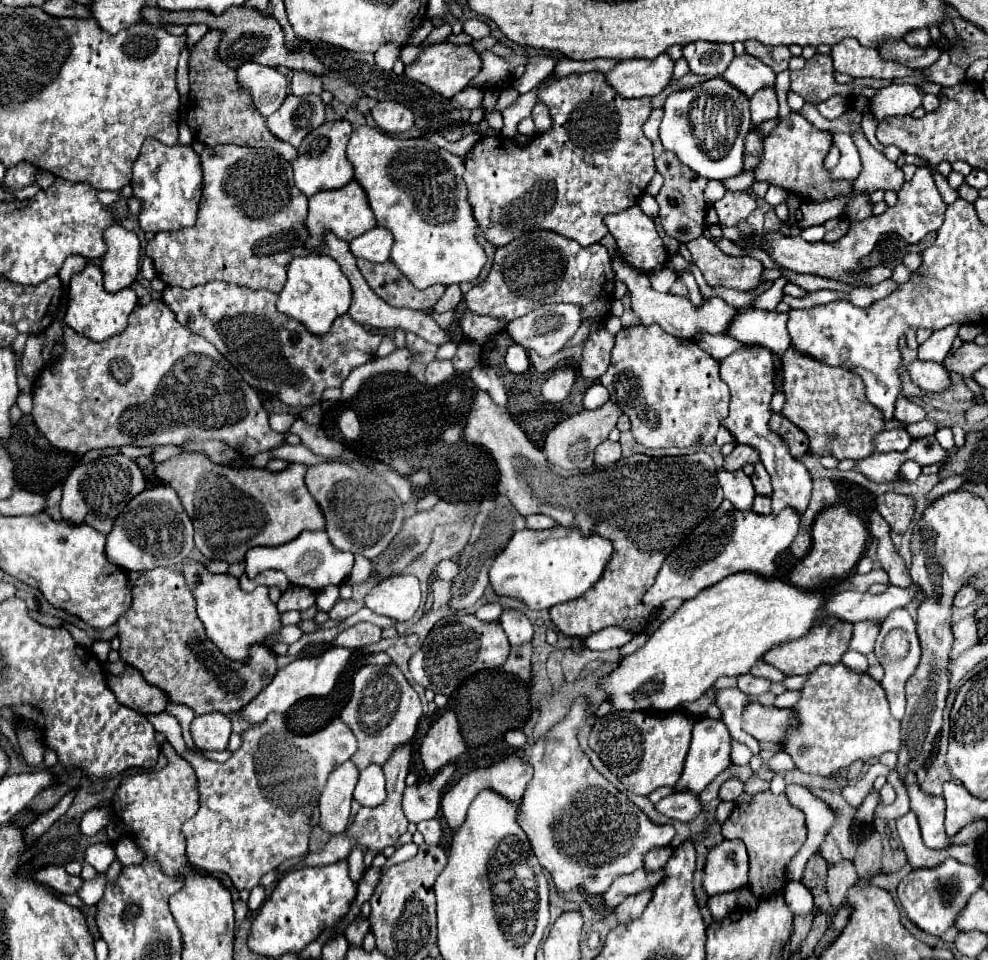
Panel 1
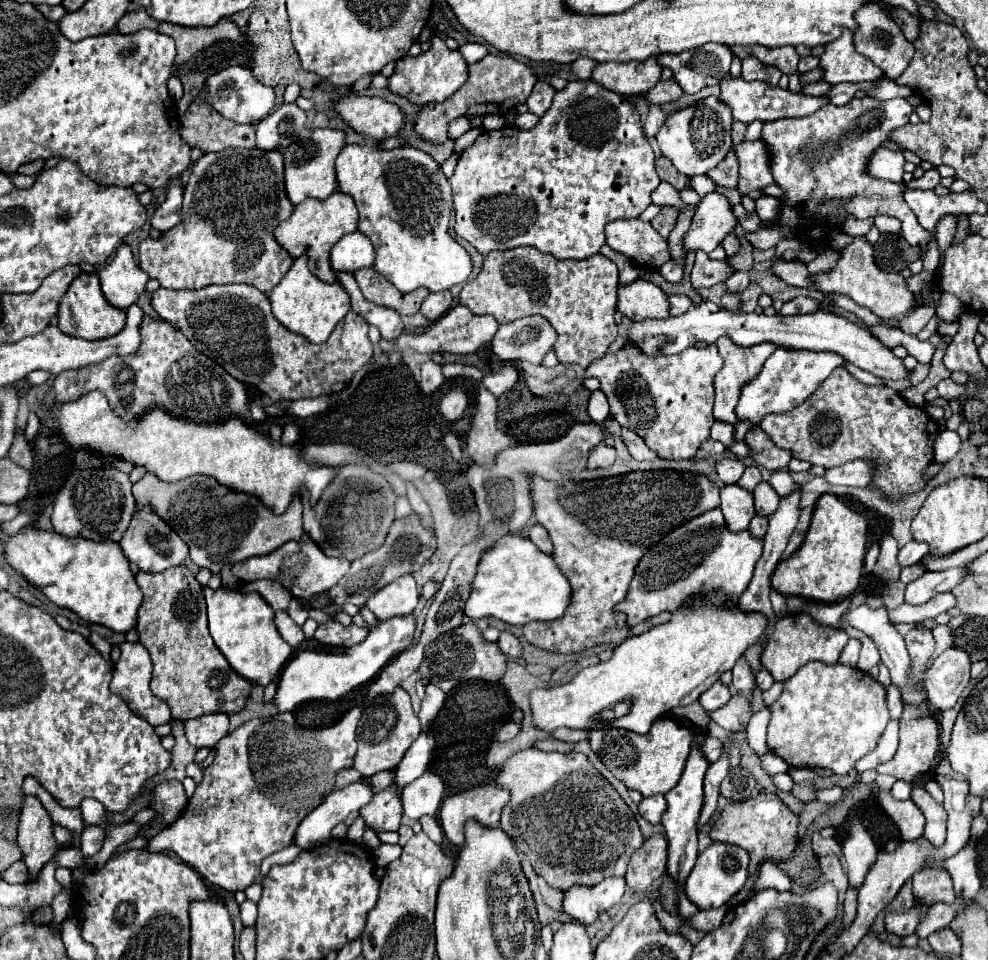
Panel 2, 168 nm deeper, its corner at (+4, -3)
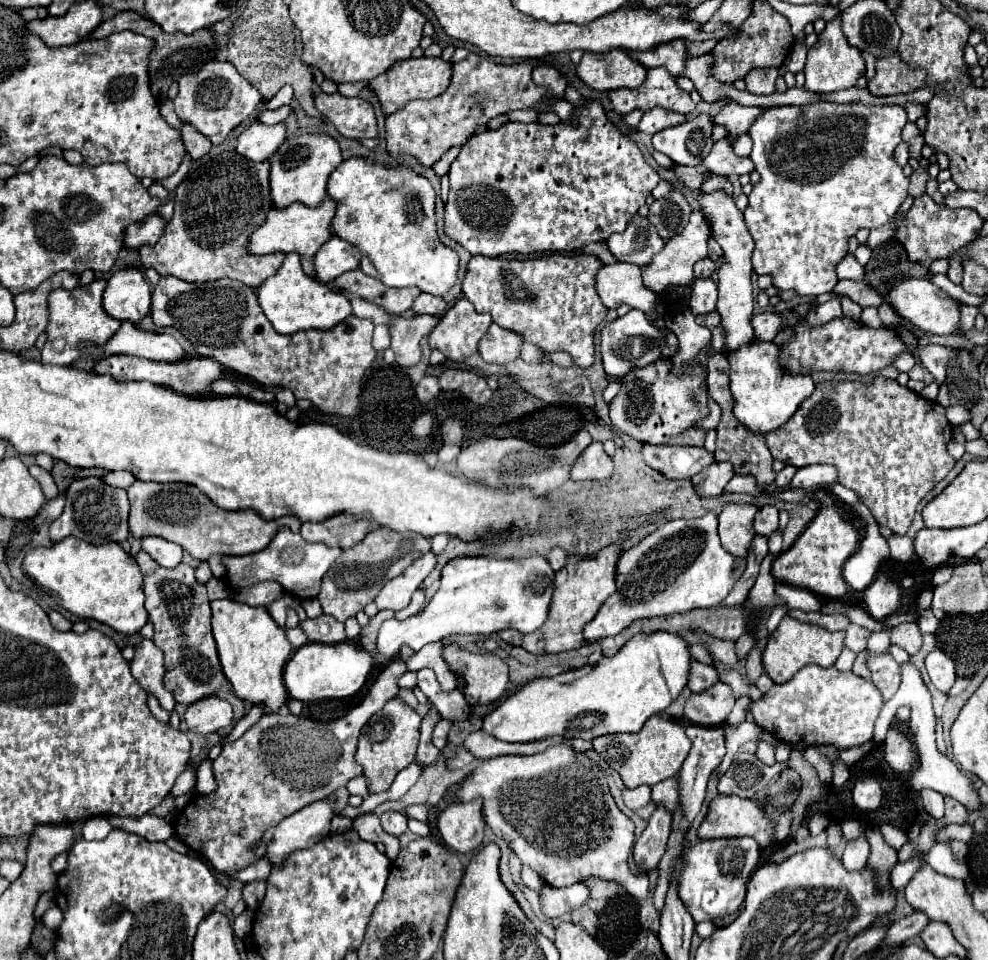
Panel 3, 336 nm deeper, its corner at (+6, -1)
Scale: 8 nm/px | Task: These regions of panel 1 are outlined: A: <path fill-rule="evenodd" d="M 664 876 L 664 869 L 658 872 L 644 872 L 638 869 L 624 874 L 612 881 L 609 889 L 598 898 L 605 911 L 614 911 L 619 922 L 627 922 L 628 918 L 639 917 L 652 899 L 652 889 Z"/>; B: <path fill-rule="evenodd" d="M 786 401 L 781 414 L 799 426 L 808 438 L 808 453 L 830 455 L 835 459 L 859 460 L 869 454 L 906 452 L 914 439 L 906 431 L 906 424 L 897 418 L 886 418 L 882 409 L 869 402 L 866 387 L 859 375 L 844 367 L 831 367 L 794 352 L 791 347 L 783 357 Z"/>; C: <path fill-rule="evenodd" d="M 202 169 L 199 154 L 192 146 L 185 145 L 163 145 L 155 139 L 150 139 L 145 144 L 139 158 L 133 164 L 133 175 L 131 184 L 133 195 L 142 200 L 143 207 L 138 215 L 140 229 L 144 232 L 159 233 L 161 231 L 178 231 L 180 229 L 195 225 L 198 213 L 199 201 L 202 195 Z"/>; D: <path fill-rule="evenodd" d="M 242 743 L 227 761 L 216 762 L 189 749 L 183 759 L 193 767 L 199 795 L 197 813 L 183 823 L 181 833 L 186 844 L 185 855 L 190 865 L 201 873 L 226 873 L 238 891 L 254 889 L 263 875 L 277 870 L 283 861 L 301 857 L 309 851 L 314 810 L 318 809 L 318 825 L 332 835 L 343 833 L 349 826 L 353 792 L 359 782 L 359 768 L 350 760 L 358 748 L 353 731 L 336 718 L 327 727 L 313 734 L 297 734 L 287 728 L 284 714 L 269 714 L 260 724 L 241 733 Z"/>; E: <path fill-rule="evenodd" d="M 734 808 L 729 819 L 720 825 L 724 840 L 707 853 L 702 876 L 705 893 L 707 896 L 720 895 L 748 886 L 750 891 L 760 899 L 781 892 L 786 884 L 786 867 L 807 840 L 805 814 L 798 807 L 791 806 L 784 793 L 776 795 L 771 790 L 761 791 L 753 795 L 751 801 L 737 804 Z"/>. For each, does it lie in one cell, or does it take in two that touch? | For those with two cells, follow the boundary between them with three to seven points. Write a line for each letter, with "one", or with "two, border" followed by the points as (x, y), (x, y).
A: two, border (651, 890), (643, 889), (640, 892), (626, 896), (612, 910)
B: two, border (905, 429), (890, 428), (880, 432), (873, 439), (875, 451)
C: one
D: two, border (349, 760), (341, 762), (329, 773), (320, 793), (317, 808)
E: two, border (724, 839), (737, 837), (745, 845), (749, 864), (747, 872), (748, 885)

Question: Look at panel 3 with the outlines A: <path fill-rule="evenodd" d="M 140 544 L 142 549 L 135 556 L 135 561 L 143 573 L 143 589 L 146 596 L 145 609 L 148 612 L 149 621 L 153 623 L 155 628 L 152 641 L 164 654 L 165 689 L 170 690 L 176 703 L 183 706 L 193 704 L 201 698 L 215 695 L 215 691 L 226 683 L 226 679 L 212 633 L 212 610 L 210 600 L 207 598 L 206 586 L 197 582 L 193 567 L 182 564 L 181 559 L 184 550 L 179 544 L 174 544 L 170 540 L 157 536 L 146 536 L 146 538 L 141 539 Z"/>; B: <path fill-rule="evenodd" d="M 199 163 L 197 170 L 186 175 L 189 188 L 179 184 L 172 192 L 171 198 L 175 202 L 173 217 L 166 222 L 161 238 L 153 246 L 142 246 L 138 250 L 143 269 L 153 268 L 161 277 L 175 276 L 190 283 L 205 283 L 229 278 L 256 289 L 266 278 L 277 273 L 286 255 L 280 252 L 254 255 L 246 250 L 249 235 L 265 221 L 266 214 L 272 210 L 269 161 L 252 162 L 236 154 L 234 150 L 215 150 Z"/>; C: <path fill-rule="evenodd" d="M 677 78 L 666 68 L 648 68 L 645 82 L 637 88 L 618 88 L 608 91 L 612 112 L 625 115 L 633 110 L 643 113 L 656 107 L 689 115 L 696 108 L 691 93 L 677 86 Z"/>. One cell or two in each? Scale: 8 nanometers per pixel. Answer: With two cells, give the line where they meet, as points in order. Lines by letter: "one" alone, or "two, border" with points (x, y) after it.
A: two, border (141, 549), (144, 549), (154, 560), (165, 567), (174, 567), (179, 563), (181, 564)
B: one
C: one

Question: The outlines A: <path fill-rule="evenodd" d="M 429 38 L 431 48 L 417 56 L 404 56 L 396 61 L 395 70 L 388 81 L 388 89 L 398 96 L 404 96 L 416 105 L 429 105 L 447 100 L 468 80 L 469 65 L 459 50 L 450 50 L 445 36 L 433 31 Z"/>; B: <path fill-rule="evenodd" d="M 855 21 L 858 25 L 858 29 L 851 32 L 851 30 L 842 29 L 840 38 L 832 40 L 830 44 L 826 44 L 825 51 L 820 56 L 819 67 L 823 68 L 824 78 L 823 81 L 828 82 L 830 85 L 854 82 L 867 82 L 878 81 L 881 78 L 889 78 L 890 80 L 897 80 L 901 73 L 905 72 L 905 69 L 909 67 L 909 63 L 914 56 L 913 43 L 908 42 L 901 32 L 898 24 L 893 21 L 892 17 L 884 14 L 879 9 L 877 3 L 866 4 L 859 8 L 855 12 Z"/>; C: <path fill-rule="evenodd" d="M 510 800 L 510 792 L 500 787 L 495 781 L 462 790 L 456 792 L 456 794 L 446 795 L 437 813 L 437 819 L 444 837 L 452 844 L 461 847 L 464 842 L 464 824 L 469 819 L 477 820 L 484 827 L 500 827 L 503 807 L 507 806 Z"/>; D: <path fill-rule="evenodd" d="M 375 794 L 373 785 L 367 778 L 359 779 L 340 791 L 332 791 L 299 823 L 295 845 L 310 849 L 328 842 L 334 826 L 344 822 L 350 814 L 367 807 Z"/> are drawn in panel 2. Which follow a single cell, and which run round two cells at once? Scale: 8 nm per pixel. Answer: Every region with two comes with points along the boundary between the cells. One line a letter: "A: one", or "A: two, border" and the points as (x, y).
A: one
B: two, border (854, 33), (852, 35), (854, 47), (879, 67), (885, 76)
C: one
D: one

